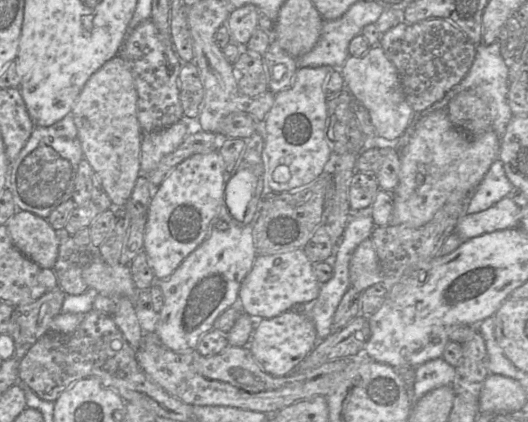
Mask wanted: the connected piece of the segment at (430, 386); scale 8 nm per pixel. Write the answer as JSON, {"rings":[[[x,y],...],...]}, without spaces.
{"rings":[[[442,357],[429,360],[415,368],[415,383],[412,406],[429,391],[451,385],[455,368]]]}

